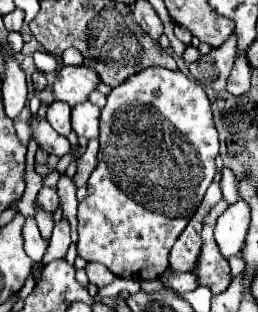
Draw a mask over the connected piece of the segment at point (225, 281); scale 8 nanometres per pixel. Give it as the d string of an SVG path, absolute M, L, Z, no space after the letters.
M222 199L214 205L214 209L204 217L204 229L202 229L202 249L196 261L196 267L192 273L198 279L198 285L206 285L214 295L224 293L232 283L232 273L228 259L222 257L218 251L218 245L214 241L214 225L216 219L226 211L228 203Z

